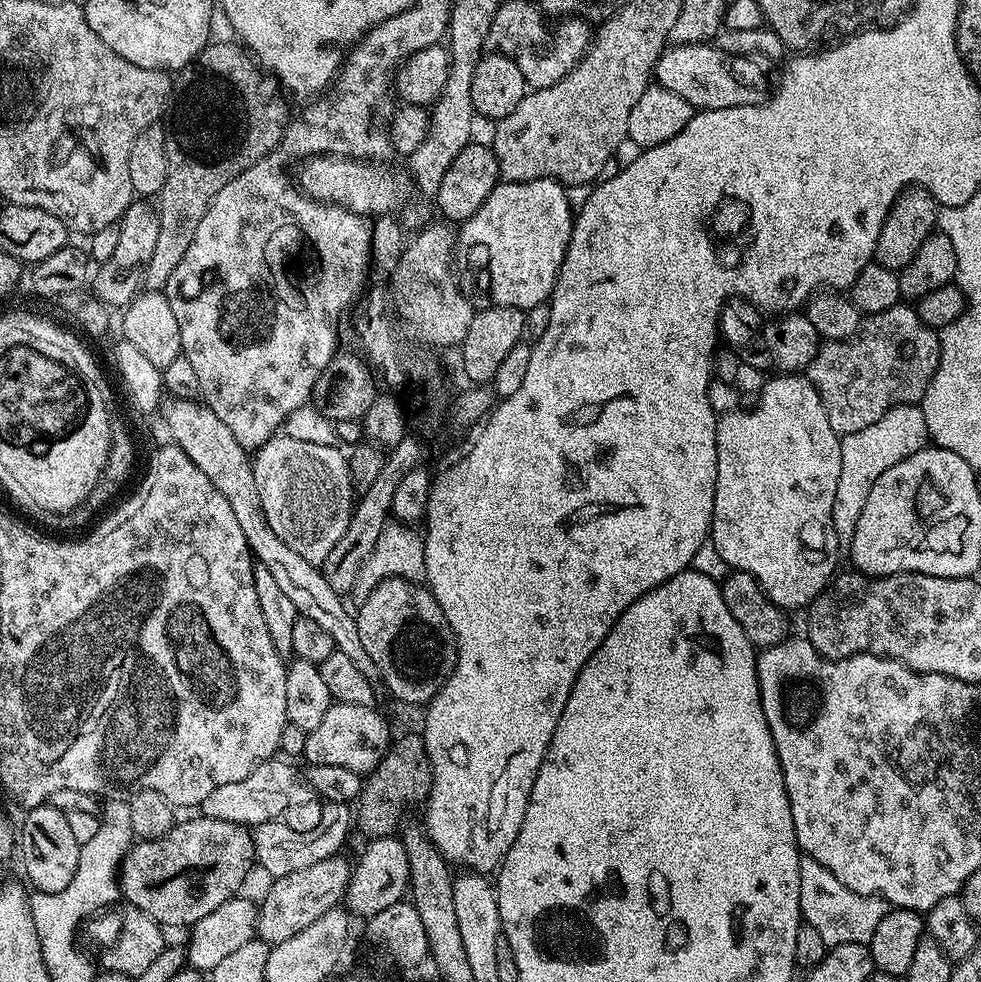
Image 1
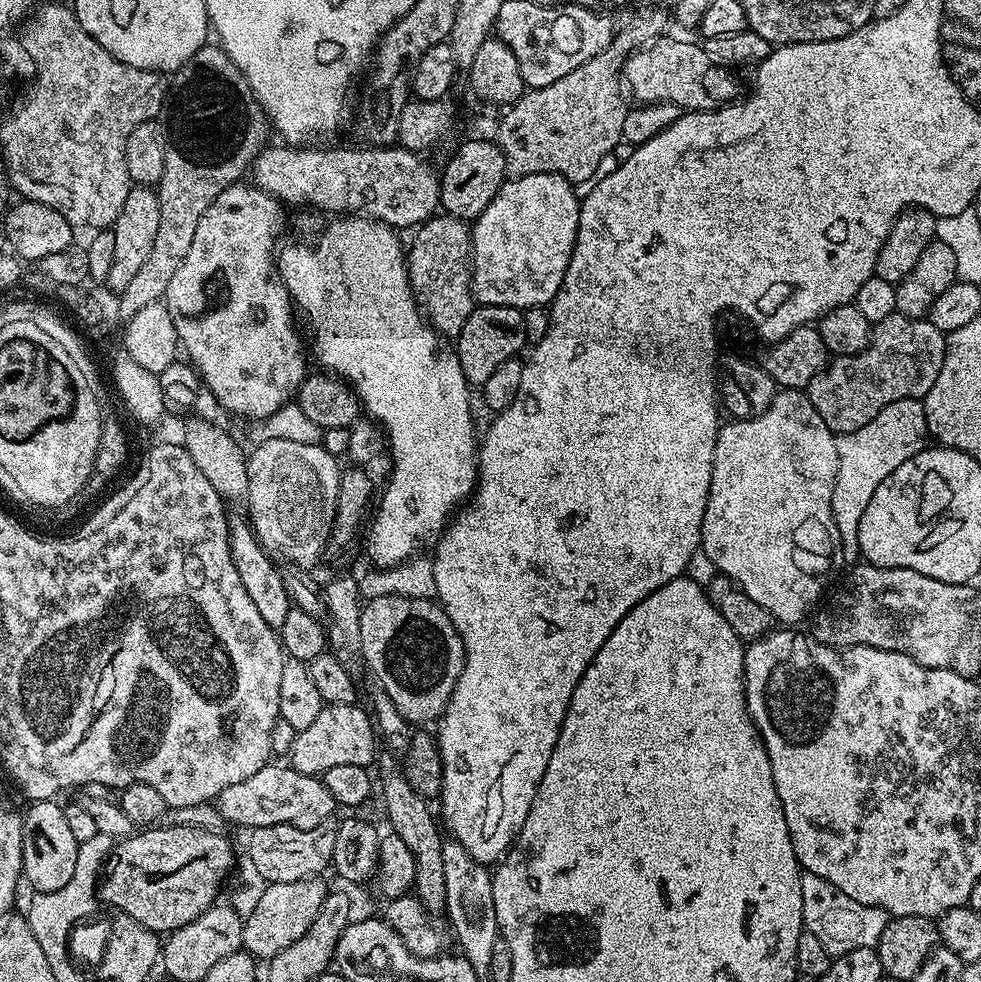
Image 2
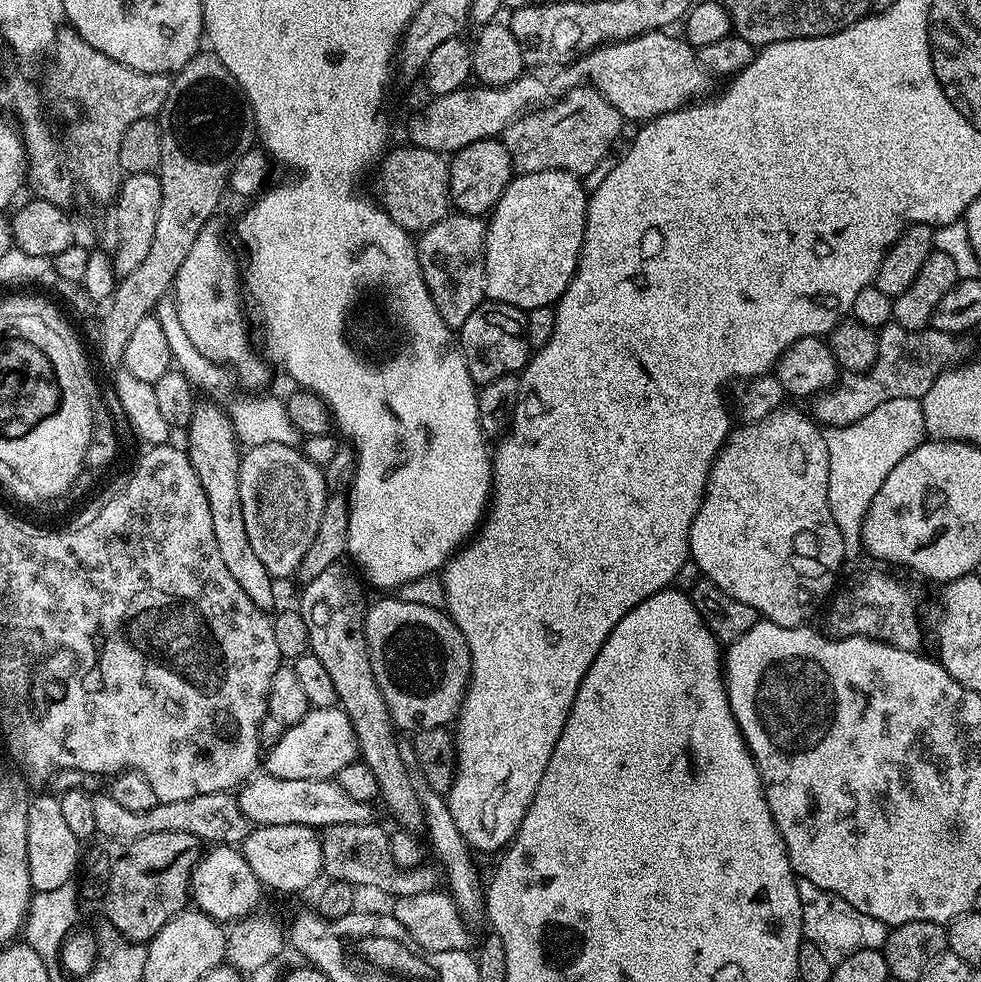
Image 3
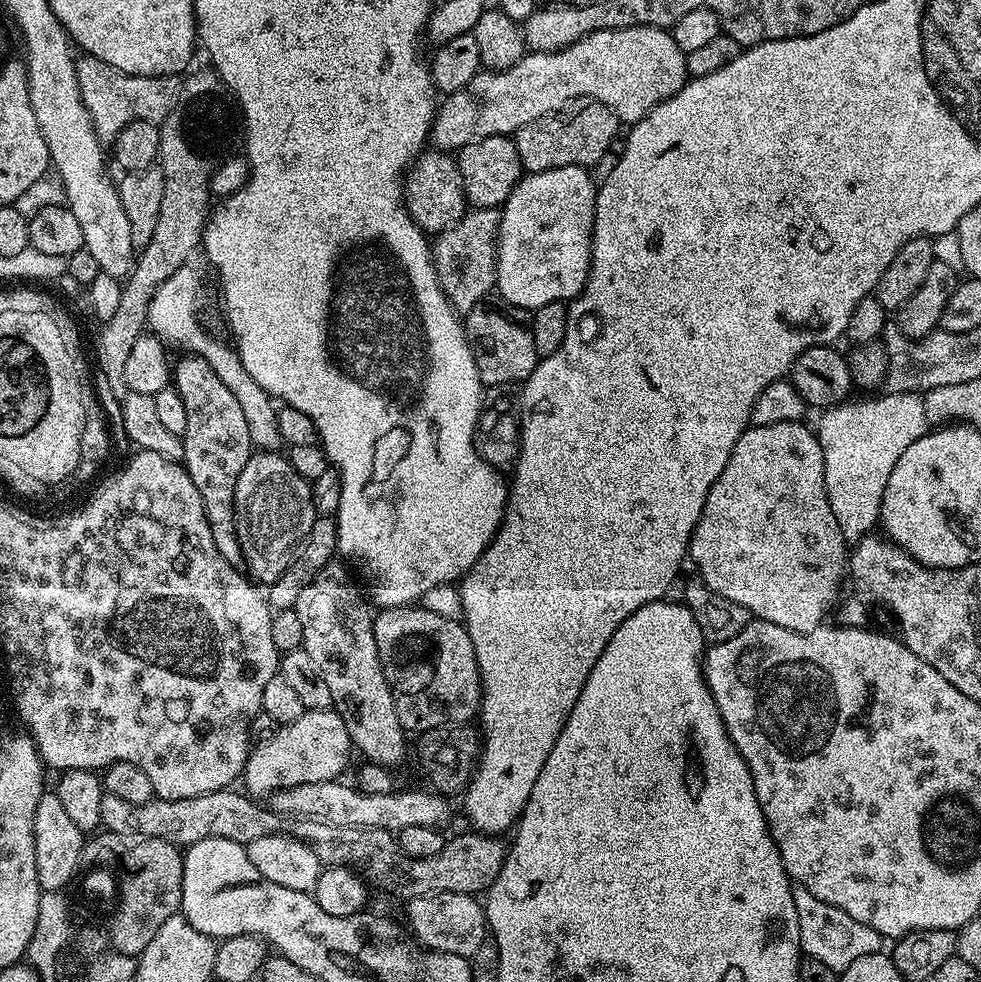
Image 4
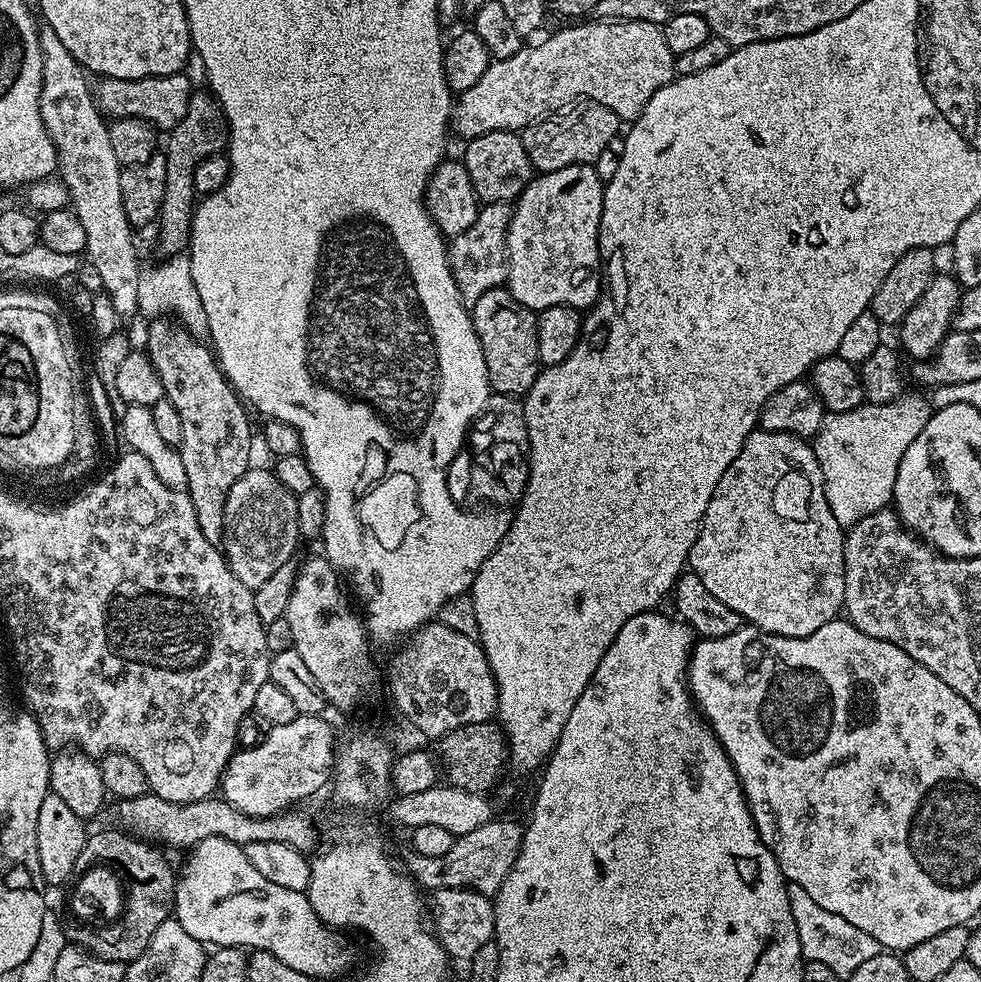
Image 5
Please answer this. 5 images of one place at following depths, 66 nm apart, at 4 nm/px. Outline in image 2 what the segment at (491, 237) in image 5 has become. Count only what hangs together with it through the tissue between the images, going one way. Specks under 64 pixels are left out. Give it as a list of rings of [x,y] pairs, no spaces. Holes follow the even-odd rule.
[[[437,214],[430,220],[424,221],[415,229],[416,237],[406,248],[406,263],[408,266],[408,281],[412,283],[412,290],[416,303],[420,305],[427,323],[431,324],[441,336],[455,338],[460,335],[462,326],[466,326],[466,318],[470,318],[474,307],[472,285],[470,283],[470,249],[472,234],[465,221],[447,214]]]

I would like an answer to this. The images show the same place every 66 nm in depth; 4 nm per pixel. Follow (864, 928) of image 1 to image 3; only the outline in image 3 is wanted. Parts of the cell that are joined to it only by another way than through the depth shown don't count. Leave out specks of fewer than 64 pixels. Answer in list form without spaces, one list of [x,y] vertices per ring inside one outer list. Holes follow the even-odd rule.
[[[800,880],[798,894],[802,902],[803,939],[818,946],[818,950],[822,950],[828,960],[839,962],[858,950],[883,949],[890,931],[889,925],[883,924],[878,918],[870,918],[870,914],[856,911],[850,906],[850,902],[834,895],[833,892],[814,886],[814,882]]]

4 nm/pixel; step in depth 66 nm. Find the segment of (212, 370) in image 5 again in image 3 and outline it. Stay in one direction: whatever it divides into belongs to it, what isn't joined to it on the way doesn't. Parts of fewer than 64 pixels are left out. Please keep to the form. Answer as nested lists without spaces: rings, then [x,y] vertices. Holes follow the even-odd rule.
[[[197,403],[186,429],[188,444],[186,451],[194,470],[198,474],[198,482],[202,482],[202,490],[206,490],[206,500],[210,502],[210,518],[214,518],[214,538],[218,541],[218,554],[222,554],[222,562],[230,574],[234,574],[234,582],[246,590],[246,598],[254,602],[254,606],[265,610],[277,607],[274,577],[262,566],[258,554],[250,547],[250,538],[246,538],[246,522],[242,519],[242,498],[240,497],[240,457],[242,445],[236,439],[234,426],[219,403]]]

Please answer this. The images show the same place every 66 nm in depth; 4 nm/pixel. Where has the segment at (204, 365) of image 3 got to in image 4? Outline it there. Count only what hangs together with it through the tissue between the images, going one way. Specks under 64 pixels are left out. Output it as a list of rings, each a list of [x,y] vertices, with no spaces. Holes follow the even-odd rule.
[[[188,264],[180,267],[158,286],[158,290],[154,292],[154,296],[148,303],[147,327],[153,335],[159,336],[165,343],[182,348],[180,350],[187,355],[202,358],[226,388],[234,394],[242,414],[245,415],[253,447],[261,451],[277,451],[283,445],[283,440],[278,434],[277,411],[275,406],[270,404],[271,397],[250,378],[250,374],[246,373],[235,349],[229,343],[220,342],[202,326],[198,318],[200,280],[191,268],[192,266]]]

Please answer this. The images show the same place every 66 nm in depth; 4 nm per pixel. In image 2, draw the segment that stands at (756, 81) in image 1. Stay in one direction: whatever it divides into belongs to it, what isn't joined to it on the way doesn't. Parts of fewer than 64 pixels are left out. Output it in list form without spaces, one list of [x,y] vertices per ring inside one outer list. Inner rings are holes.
[[[668,39],[654,40],[651,44],[633,52],[624,61],[622,80],[630,96],[630,91],[632,91],[633,101],[639,102],[641,105],[672,103],[681,110],[689,112],[711,112],[714,108],[722,108],[726,104],[733,103],[741,95],[740,84],[732,77],[733,73],[729,69],[710,62],[710,58],[706,58],[703,47],[699,43],[691,44],[688,40]]]

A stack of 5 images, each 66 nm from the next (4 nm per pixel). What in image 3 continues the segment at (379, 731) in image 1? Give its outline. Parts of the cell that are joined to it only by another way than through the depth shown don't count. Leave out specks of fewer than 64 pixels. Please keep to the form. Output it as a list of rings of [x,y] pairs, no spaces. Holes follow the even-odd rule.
[[[309,707],[306,718],[297,724],[285,727],[278,746],[267,749],[267,775],[274,778],[310,778],[311,780],[330,780],[342,770],[342,766],[357,763],[360,754],[358,738],[350,718],[343,708]]]

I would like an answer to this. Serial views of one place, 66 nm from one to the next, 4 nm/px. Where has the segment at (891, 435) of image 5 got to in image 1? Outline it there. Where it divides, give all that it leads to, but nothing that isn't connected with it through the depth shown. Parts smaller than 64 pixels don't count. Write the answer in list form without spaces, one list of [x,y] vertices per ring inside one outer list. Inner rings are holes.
[[[899,404],[892,408],[878,422],[870,422],[866,430],[854,430],[854,434],[843,437],[840,441],[842,450],[842,474],[838,474],[838,490],[834,494],[834,530],[841,545],[851,545],[854,538],[854,526],[858,526],[858,517],[862,506],[866,506],[866,497],[874,482],[898,462],[918,454],[918,450],[929,447],[930,437],[926,426],[926,414],[919,404]]]

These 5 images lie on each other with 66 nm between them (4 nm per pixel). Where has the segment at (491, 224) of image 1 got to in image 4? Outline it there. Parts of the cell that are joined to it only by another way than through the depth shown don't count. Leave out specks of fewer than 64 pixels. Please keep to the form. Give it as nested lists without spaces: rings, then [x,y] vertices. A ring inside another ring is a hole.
[[[558,166],[521,175],[510,198],[500,208],[495,291],[503,300],[525,310],[535,310],[550,302],[571,302],[580,295],[586,286],[592,265],[597,187],[593,173],[588,168],[578,166]]]

